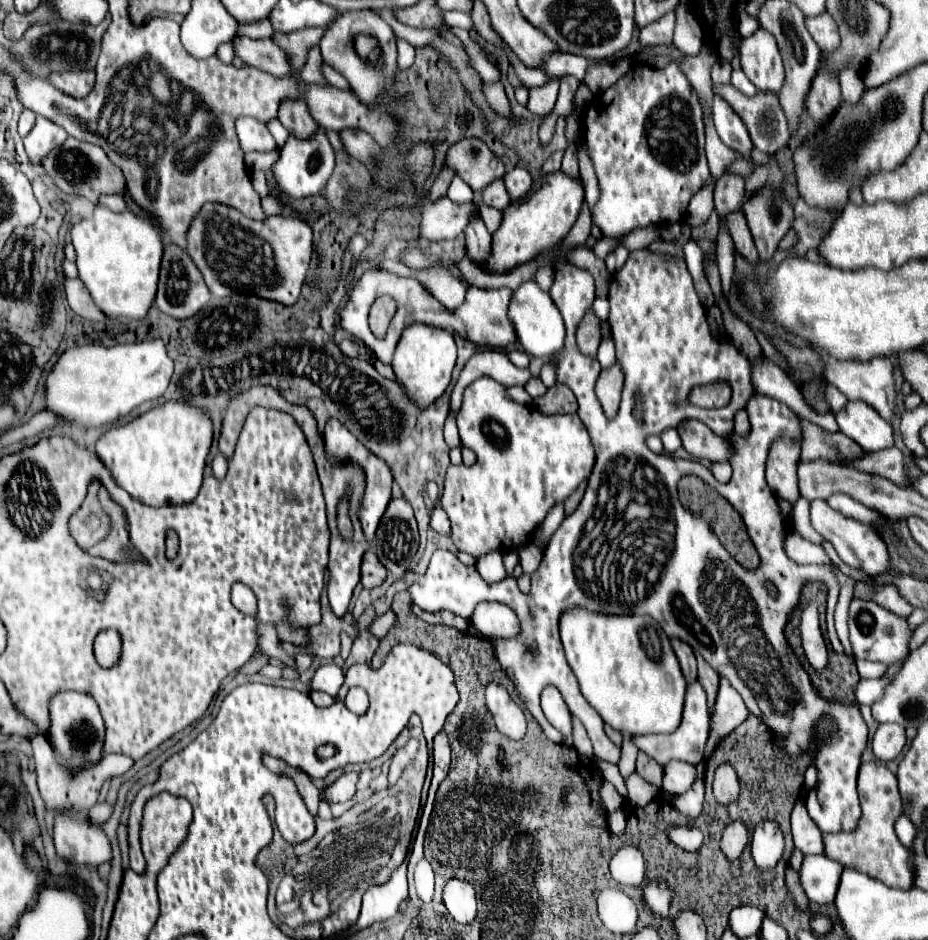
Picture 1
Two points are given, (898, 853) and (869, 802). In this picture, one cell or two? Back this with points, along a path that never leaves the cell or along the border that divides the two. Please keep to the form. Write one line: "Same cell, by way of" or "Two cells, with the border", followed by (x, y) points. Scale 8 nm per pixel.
Same cell, by way of (883, 828)

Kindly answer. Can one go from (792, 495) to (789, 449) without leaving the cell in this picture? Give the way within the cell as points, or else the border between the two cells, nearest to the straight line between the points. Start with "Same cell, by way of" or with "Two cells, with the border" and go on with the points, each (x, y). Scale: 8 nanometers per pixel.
Same cell, by way of (788, 472)

